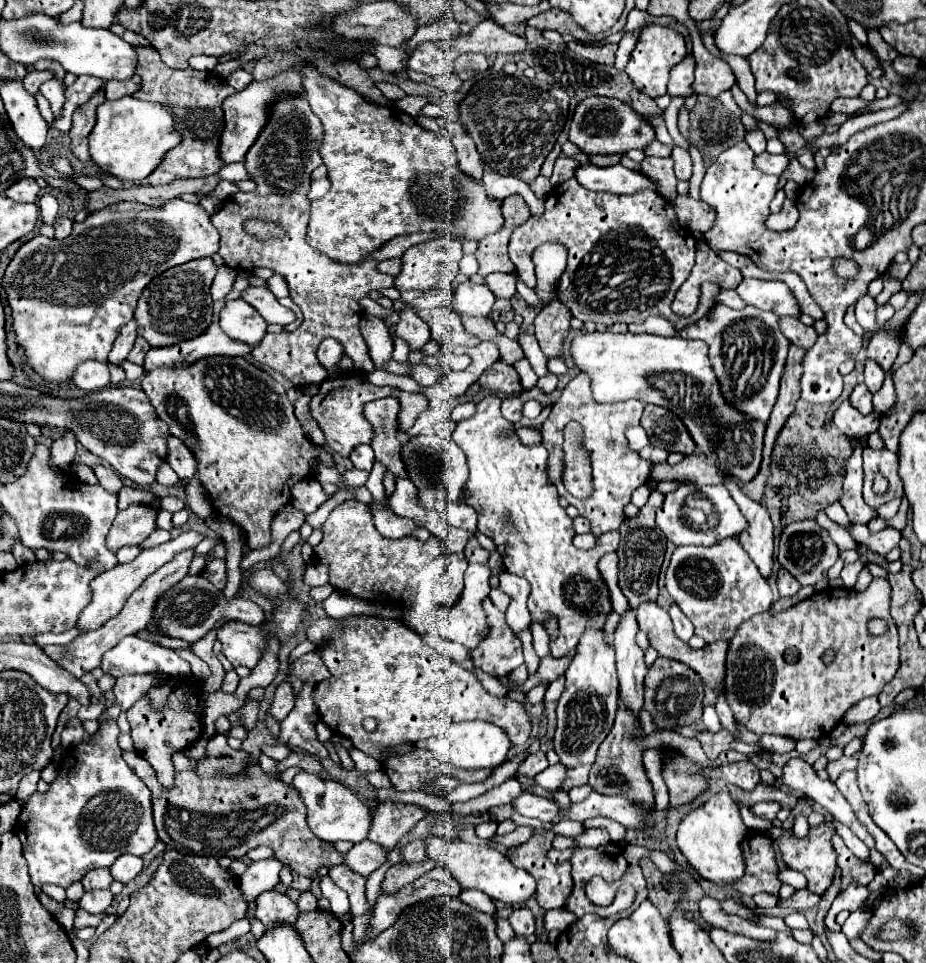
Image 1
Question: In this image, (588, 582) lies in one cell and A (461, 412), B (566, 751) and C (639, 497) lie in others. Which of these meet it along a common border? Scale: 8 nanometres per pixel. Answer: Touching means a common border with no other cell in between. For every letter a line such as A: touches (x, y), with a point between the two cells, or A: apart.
A: touches (469, 416)
B: touches (584, 631)
C: apart

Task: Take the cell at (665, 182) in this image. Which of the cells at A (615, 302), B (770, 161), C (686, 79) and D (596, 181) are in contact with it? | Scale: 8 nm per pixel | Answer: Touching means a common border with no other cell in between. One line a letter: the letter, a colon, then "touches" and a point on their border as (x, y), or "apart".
A: touches (664, 196)
B: apart
C: apart
D: touches (653, 179)

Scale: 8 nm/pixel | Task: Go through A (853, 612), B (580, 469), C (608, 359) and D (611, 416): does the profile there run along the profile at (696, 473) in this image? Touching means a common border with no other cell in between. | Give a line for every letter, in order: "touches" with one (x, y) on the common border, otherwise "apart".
A: apart
B: apart
C: touches (712, 463)
D: touches (651, 471)

